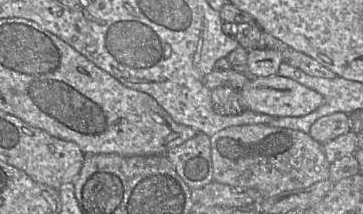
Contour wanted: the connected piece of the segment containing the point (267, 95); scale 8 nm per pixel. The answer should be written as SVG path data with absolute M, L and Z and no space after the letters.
M277 74L269 77L250 78L238 91L238 94L240 94L240 104L245 110L274 117L305 116L318 109L324 103L323 96L318 92L291 78Z

